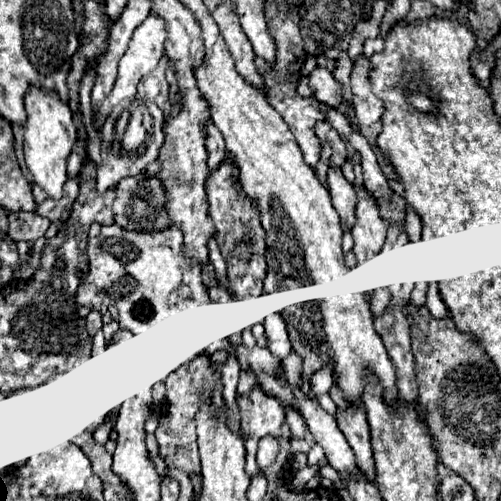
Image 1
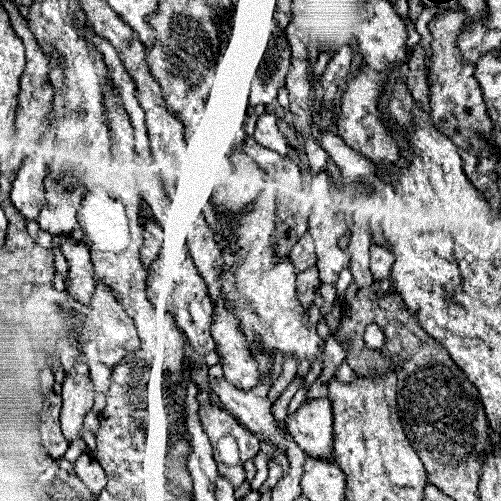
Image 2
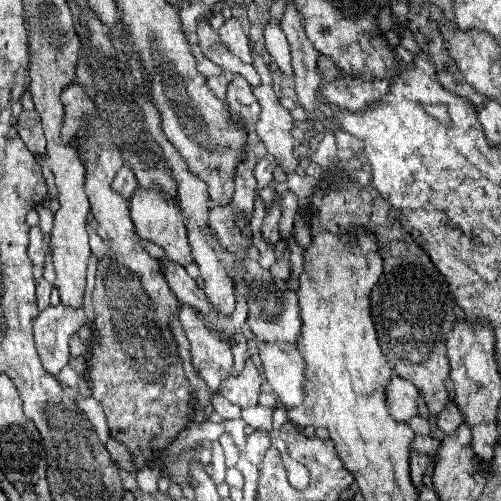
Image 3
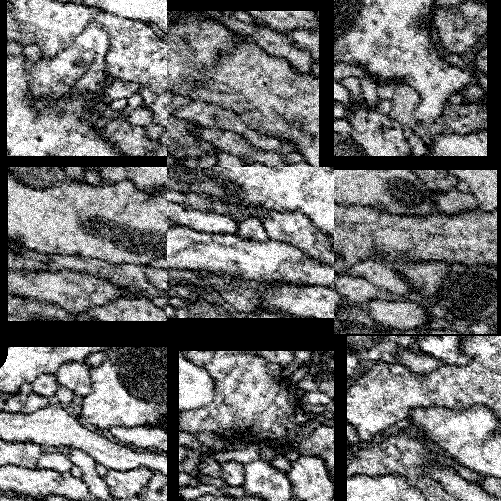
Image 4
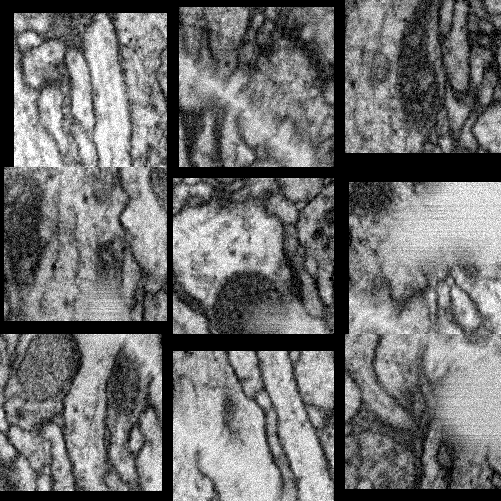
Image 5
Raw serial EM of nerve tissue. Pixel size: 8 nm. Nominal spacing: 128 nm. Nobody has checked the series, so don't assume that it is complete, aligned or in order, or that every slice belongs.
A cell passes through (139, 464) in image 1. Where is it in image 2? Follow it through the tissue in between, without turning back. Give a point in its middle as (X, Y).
(78, 393)

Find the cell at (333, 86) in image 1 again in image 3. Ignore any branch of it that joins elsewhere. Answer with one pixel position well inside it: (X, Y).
(235, 38)

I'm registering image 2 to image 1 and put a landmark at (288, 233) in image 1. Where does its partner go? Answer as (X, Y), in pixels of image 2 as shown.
(248, 284)

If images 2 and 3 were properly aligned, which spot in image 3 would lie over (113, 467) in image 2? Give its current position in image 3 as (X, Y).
(107, 384)

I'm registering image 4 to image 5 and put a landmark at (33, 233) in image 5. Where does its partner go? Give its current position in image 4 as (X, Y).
(65, 93)

